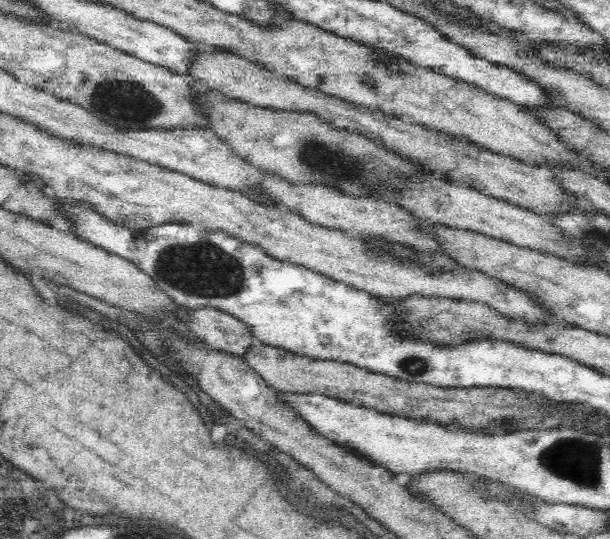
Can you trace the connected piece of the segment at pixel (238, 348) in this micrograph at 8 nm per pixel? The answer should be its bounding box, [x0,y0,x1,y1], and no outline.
[186,306,254,358]

